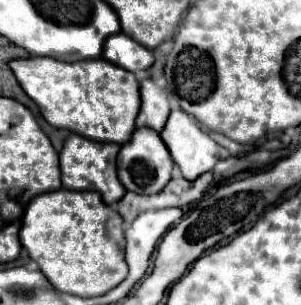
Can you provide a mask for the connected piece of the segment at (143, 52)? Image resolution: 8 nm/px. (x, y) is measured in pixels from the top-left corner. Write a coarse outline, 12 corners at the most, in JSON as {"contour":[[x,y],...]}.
{"contour":[[124,32],[106,40],[102,58],[130,72],[148,70],[152,50]]}

